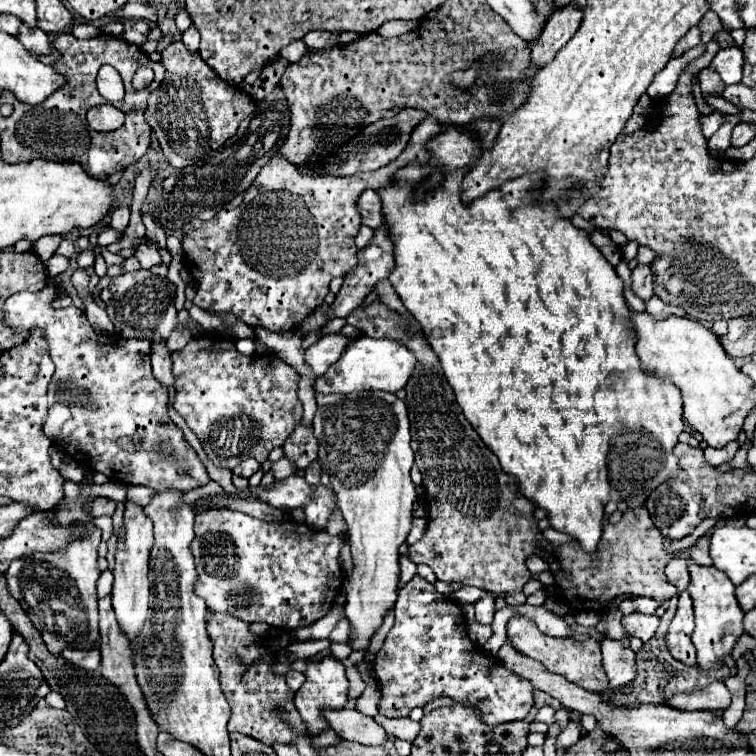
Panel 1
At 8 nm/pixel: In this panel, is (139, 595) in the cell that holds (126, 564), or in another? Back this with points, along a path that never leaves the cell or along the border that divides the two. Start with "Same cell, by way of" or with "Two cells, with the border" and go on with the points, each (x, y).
Same cell, by way of (138, 579)

